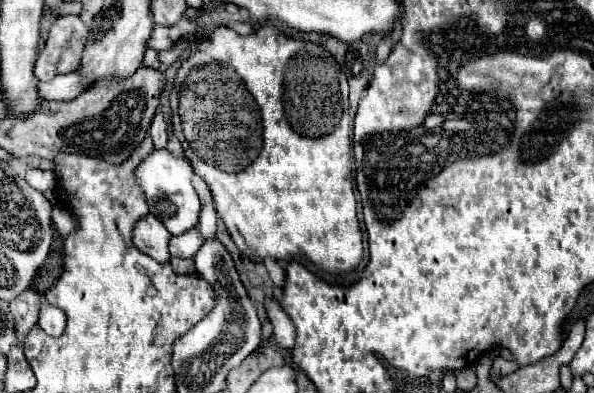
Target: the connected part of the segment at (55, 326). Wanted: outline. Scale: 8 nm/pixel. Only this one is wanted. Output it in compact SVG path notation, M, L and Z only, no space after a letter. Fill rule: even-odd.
M41 297L41 311L39 311L39 325L41 329L45 329L49 335L57 337L63 333L65 329L65 313L53 305L49 305L45 301L45 297Z

